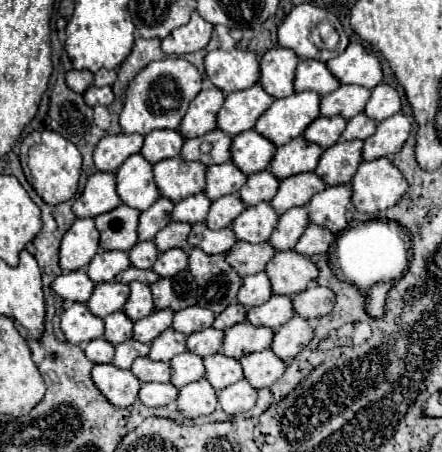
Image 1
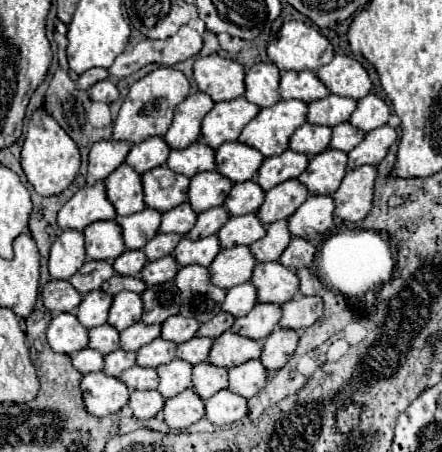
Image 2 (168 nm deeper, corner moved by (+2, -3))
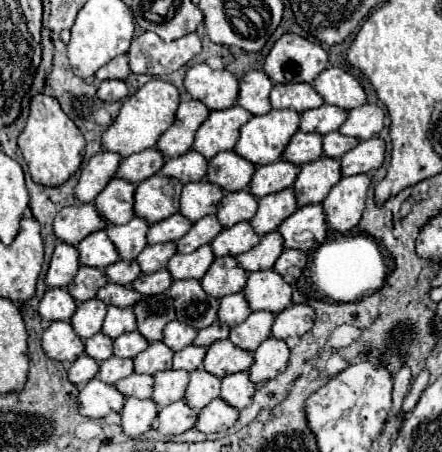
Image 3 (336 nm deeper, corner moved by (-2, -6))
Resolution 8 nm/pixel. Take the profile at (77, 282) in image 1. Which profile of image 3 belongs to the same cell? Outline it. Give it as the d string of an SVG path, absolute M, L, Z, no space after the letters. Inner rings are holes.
M49 288L45 292L45 296L41 298L37 312L43 320L55 322L55 320L69 320L73 316L75 308L77 308L77 304L65 288Z

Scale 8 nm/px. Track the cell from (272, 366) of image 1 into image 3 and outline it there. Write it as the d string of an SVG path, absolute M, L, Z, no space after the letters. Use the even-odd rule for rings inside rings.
M249 372L229 374L221 380L221 400L225 400L229 406L237 410L249 406L253 394L255 394L255 384L249 380Z

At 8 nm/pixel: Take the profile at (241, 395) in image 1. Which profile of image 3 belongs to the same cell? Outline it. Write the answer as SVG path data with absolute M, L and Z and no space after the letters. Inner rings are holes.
M215 398L199 412L197 422L195 422L195 430L205 432L205 434L225 432L237 422L237 418L239 418L239 410L235 410L233 406L229 406L221 398Z

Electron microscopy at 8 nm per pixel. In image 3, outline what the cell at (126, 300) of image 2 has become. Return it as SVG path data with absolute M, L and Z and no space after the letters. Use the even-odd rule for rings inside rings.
M109 306L107 308L107 316L103 320L103 334L109 338L119 338L121 334L133 332L137 328L135 324L135 314L131 308L117 308L117 306Z

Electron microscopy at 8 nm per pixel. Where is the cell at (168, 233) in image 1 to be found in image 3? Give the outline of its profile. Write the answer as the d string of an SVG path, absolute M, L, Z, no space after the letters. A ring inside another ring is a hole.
M165 242L165 244L153 244L153 246L145 246L145 250L137 256L137 262L141 266L143 274L153 274L157 270L163 270L169 262L169 258L175 254L175 244L173 242Z

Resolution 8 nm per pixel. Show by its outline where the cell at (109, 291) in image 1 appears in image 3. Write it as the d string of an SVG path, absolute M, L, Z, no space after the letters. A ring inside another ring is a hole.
M93 298L93 300L87 300L87 302L79 304L69 322L71 322L75 334L81 340L87 340L87 338L95 336L97 332L101 332L105 312L107 312L107 306L101 300Z

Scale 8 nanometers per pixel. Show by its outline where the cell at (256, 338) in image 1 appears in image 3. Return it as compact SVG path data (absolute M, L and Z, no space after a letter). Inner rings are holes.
M229 340L213 342L207 348L207 354L205 354L205 360L203 360L203 368L217 378L249 370L251 364L253 364L253 354L237 348Z

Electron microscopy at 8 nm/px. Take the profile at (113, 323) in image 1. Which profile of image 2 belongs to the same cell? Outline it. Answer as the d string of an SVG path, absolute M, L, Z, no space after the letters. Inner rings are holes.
M109 323L89 329L89 347L97 349L103 355L117 351L119 349L119 331Z

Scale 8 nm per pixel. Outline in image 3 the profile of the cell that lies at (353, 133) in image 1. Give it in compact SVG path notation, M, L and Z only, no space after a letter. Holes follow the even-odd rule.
M331 132L323 136L323 154L329 158L341 158L345 152L355 148L359 144L357 138L343 136L339 132Z

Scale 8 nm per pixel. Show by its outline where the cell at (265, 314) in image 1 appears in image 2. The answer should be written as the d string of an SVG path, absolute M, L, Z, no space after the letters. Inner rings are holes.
M257 303L247 315L237 317L233 323L233 331L243 337L263 341L281 319L281 305L275 303Z

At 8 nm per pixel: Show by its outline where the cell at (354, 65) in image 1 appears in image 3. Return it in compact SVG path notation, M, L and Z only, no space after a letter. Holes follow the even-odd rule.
M327 68L323 70L311 84L317 94L325 100L325 104L353 110L357 106L363 106L367 102L367 96L359 84L357 78L353 78L349 72L341 68Z

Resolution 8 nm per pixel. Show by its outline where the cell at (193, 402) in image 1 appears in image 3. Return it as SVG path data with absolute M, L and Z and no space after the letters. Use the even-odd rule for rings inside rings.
M177 400L169 406L163 406L157 414L159 426L157 432L173 436L173 434L183 434L185 430L193 428L197 422L197 412L191 410L185 400Z

